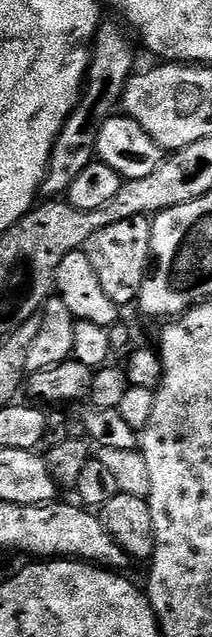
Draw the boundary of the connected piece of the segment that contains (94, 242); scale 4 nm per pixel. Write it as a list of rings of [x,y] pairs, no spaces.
[[[135,217],[134,219],[122,219],[122,223],[110,223],[110,227],[102,227],[102,231],[94,231],[90,239],[86,239],[82,252],[86,259],[90,259],[95,274],[98,275],[98,283],[102,285],[102,291],[106,291],[106,299],[110,299],[116,306],[124,307],[137,300],[144,277],[148,274],[152,252],[150,251],[150,235],[152,234],[152,222],[148,217]]]

